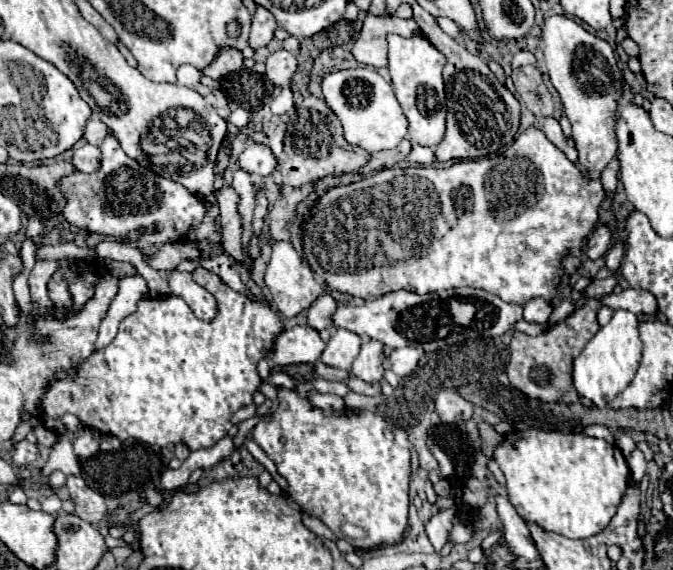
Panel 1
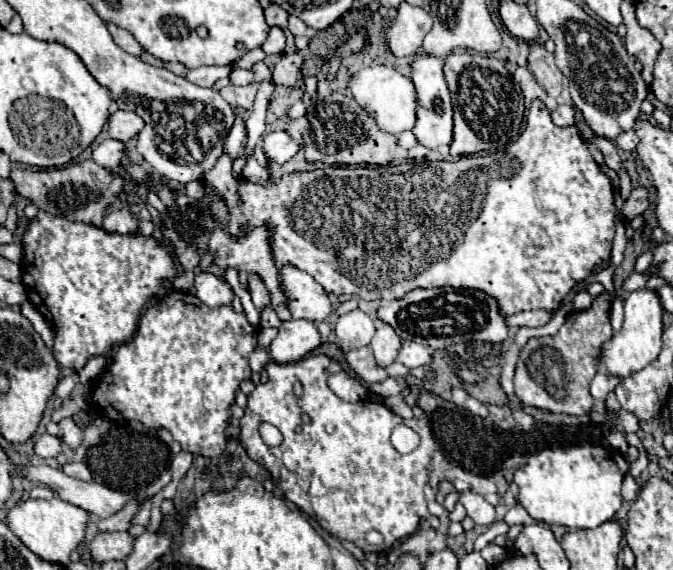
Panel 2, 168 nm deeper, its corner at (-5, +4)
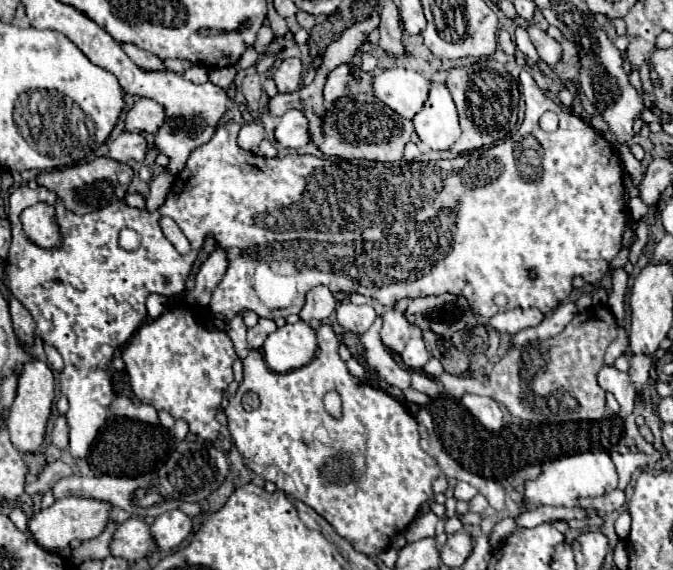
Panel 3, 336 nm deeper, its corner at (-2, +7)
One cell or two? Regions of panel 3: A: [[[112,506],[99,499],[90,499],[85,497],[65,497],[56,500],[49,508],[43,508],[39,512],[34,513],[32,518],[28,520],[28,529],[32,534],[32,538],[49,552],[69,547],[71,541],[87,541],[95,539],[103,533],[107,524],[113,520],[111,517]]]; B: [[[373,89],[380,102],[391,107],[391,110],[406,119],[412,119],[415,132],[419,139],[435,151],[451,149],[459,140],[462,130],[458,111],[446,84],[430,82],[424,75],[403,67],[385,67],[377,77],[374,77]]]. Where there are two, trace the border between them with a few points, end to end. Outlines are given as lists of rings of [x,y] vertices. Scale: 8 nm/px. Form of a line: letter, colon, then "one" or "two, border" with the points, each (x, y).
A: one
B: two, border (430, 82), (426, 100), (412, 117), (412, 120)

